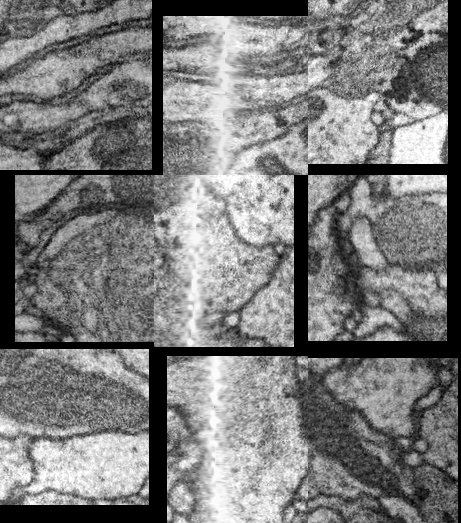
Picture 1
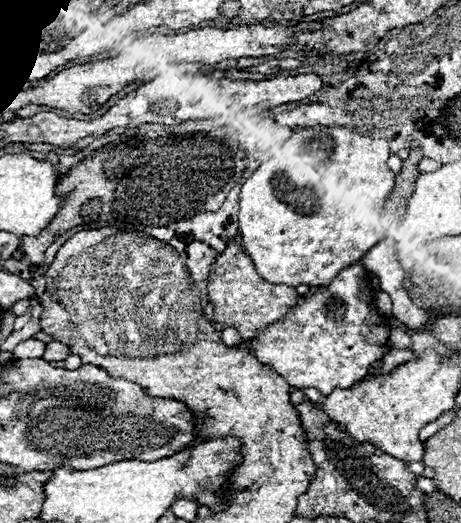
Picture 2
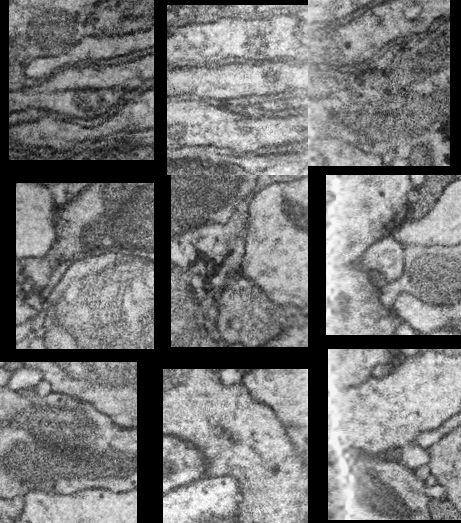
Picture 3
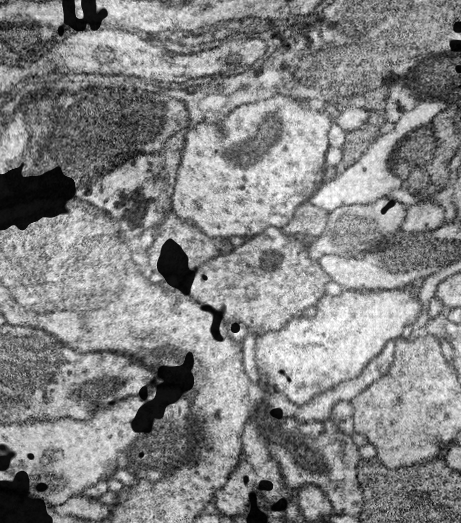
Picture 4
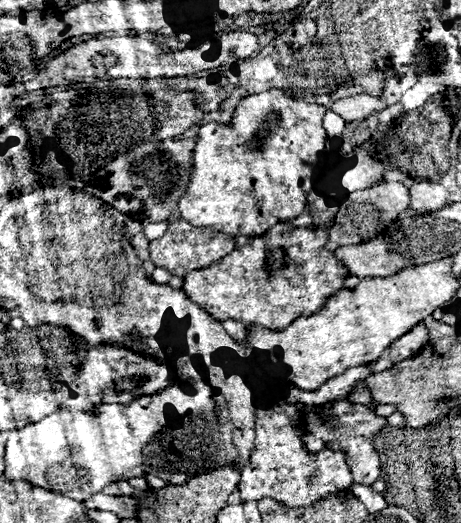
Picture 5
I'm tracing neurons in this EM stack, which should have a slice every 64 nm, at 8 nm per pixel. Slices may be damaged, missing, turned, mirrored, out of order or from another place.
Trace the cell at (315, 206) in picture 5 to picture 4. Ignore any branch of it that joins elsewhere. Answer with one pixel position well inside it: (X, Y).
(309, 220)

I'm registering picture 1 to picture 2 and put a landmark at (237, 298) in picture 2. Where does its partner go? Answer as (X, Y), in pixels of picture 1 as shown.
(213, 266)

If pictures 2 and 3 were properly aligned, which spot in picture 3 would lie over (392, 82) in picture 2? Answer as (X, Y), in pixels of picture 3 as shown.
(389, 92)

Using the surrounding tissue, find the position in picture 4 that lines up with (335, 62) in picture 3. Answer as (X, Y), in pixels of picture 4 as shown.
(284, 14)

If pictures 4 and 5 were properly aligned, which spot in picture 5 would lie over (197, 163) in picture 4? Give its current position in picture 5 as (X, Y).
(203, 157)

